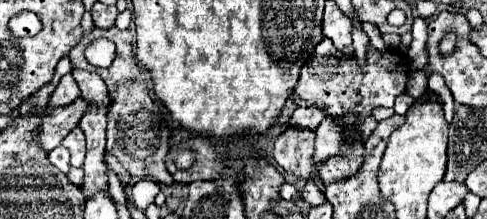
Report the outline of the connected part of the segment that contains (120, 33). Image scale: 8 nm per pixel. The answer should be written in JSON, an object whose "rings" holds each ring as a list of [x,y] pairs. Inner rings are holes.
{"rings":[[[116,26],[102,30],[102,28],[92,28],[90,34],[86,34],[70,52],[70,62],[74,68],[82,68],[82,70],[98,70],[100,78],[106,82],[110,98],[112,98],[112,106],[108,110],[108,142],[106,142],[106,150],[114,152],[114,156],[120,160],[122,166],[126,166],[126,170],[130,170],[132,176],[136,178],[152,178],[158,184],[170,186],[174,184],[174,180],[170,178],[170,174],[166,172],[164,166],[164,156],[168,152],[168,142],[170,142],[170,120],[166,120],[166,110],[162,106],[156,104],[154,96],[148,90],[148,84],[142,80],[130,80],[128,74],[132,72],[144,72],[134,56],[134,44],[132,44],[132,32],[130,30],[120,30]],[[96,38],[110,38],[116,44],[116,60],[112,62],[110,68],[96,68],[92,64],[86,62],[84,58],[84,48],[88,46],[90,40]]]}

